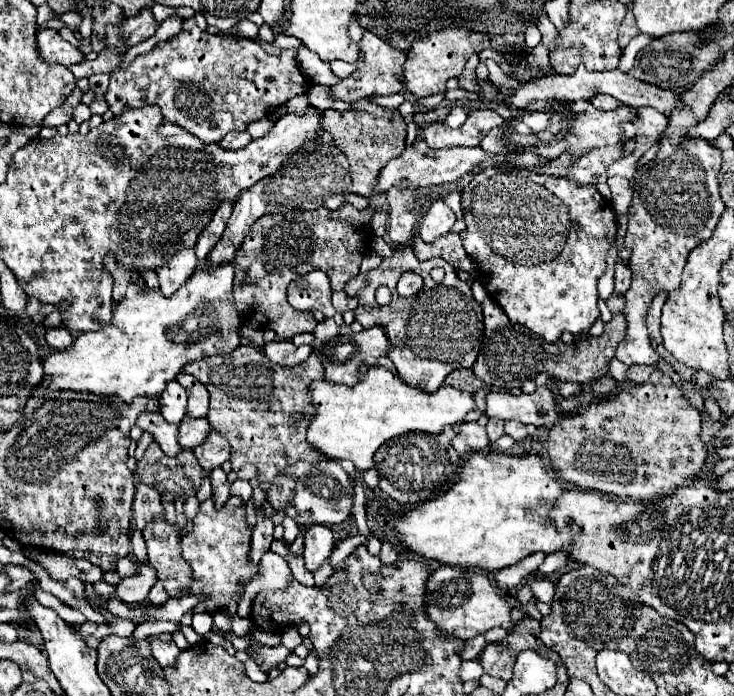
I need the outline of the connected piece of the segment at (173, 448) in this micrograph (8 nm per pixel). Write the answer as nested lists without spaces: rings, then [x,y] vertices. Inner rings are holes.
[[[141,412],[137,426],[143,432],[149,432],[167,456],[177,456],[181,452],[181,446],[177,444],[177,426],[169,424],[161,412]]]

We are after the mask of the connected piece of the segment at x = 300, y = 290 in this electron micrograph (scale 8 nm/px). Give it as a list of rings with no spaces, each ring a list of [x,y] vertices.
[[[313,270],[293,280],[287,288],[287,298],[295,308],[317,308],[327,318],[341,318],[341,314],[331,306],[331,284],[321,270]]]

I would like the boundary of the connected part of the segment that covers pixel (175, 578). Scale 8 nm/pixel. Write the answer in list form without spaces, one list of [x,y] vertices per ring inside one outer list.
[[[155,520],[147,524],[143,538],[147,542],[149,562],[157,570],[157,578],[163,582],[169,598],[183,598],[193,578],[189,576],[189,564],[181,556],[179,528],[165,520]]]

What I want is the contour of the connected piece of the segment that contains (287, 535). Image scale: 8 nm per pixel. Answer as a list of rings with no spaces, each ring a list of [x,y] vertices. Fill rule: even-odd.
[[[286,516],[282,526],[284,527],[283,540],[289,544],[293,543],[299,533],[299,525],[292,518]]]

